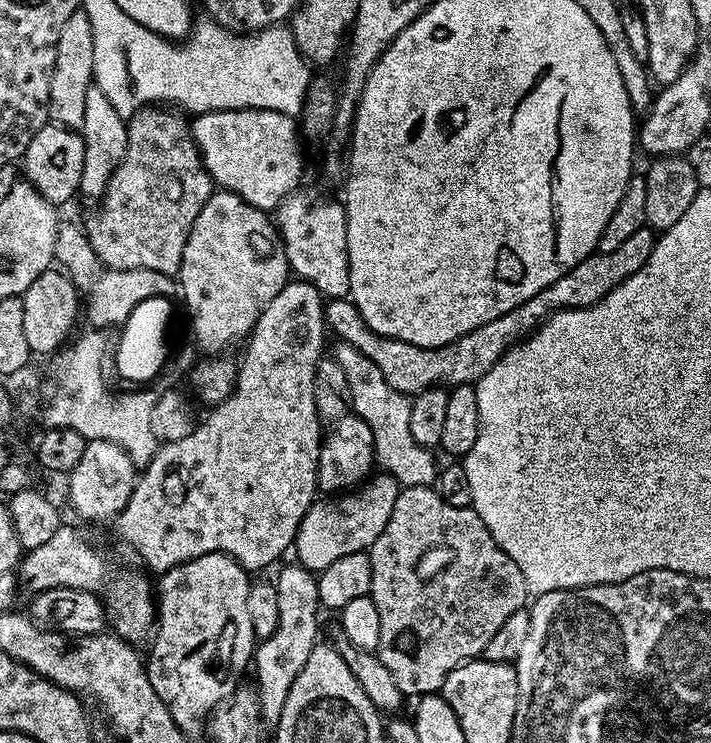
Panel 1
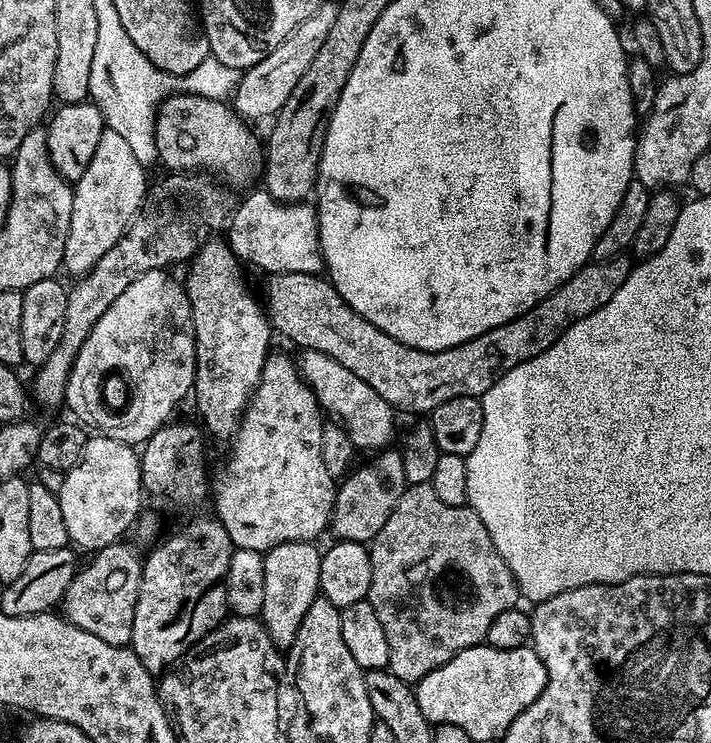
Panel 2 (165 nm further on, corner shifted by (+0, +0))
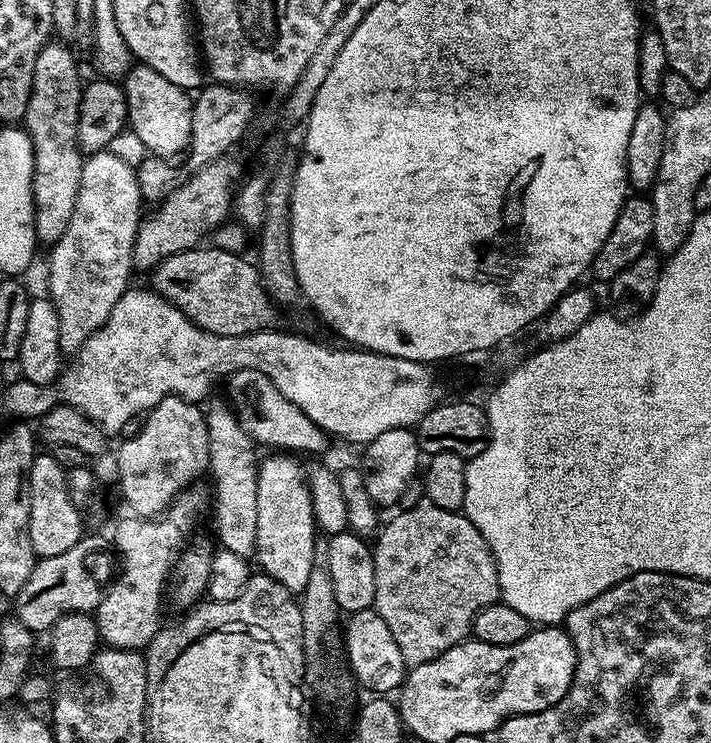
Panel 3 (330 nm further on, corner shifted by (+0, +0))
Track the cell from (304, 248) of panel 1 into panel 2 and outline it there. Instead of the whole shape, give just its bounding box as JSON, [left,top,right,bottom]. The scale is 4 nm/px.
[226,188,324,275]

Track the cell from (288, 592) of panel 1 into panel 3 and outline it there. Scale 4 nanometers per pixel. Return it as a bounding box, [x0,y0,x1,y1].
[254,454,318,594]

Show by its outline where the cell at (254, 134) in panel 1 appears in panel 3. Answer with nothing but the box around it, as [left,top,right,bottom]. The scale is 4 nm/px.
[122,62,193,158]

